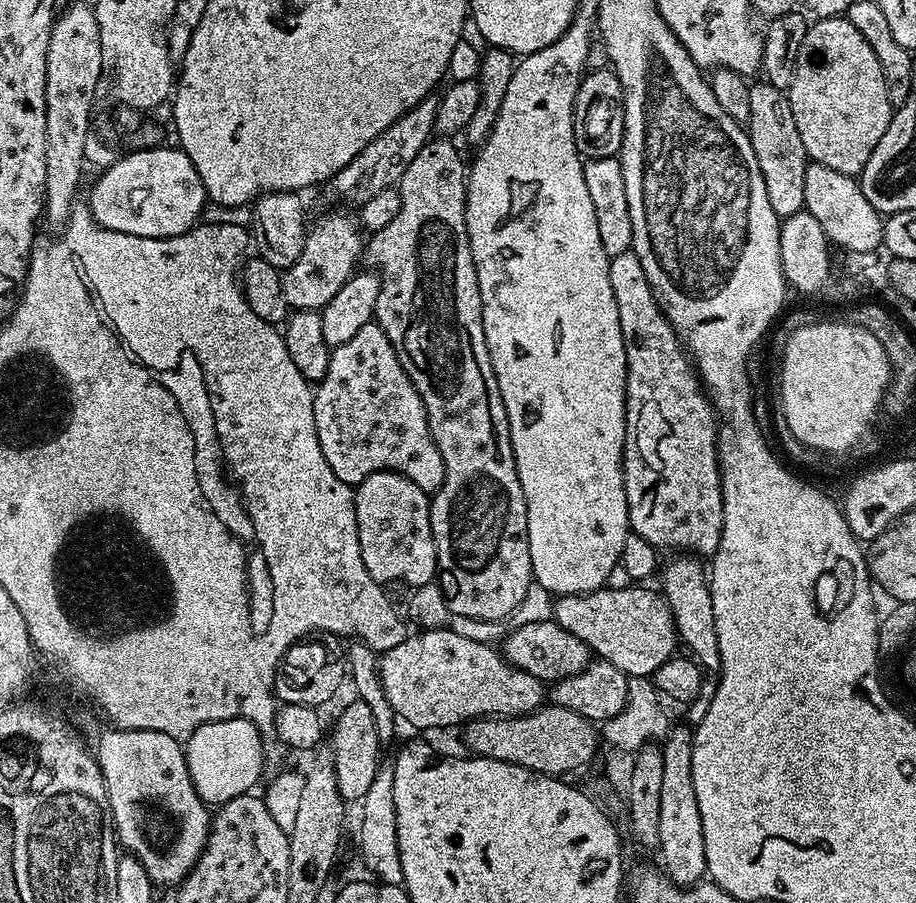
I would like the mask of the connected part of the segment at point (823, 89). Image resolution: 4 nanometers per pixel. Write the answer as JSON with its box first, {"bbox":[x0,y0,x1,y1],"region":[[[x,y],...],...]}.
{"bbox":[786,15,894,177],"region":[[[843,15],[826,16],[809,23],[806,38],[802,38],[802,46],[798,50],[792,84],[786,91],[809,161],[830,166],[830,170],[838,170],[847,176],[859,177],[870,154],[874,154],[874,146],[882,142],[882,134],[886,134],[886,126],[890,126],[894,111],[886,94],[882,66],[878,66],[878,58],[874,58],[870,42],[866,42],[866,38],[862,38],[858,29]]]}

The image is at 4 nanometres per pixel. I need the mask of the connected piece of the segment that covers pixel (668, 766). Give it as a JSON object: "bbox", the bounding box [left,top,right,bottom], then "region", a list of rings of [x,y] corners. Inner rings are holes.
{"bbox":[658,728,706,886],"region":[[[676,728],[664,736],[662,754],[662,798],[659,804],[660,821],[658,855],[664,859],[663,871],[667,872],[675,884],[691,886],[705,879],[706,846],[702,838],[702,814],[698,814],[698,797],[694,795],[694,770],[692,769],[693,729]]]}

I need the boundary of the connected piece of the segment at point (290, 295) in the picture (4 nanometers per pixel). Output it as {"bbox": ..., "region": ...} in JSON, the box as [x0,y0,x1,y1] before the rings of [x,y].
{"bbox":[282,212,366,311],"region":[[[332,212],[324,216],[316,225],[307,229],[305,245],[302,254],[287,271],[283,273],[282,294],[286,294],[289,309],[310,311],[319,310],[342,290],[345,282],[352,277],[361,263],[362,253],[366,247],[365,237],[362,235],[357,221],[350,215],[343,216],[340,212]]]}

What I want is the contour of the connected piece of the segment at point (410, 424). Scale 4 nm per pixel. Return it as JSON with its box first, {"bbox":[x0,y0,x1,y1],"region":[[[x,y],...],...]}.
{"bbox":[312,322,442,494],"region":[[[373,322],[362,326],[350,342],[342,342],[342,346],[331,349],[326,374],[314,388],[312,409],[318,446],[322,446],[330,470],[334,470],[342,482],[355,486],[375,472],[397,472],[429,494],[442,486],[442,454],[438,454],[438,446],[430,434],[422,398],[418,390],[414,390],[406,370],[402,370],[402,362],[398,362],[398,354],[394,354],[394,346],[390,346],[390,338],[386,338],[380,324]]]}

